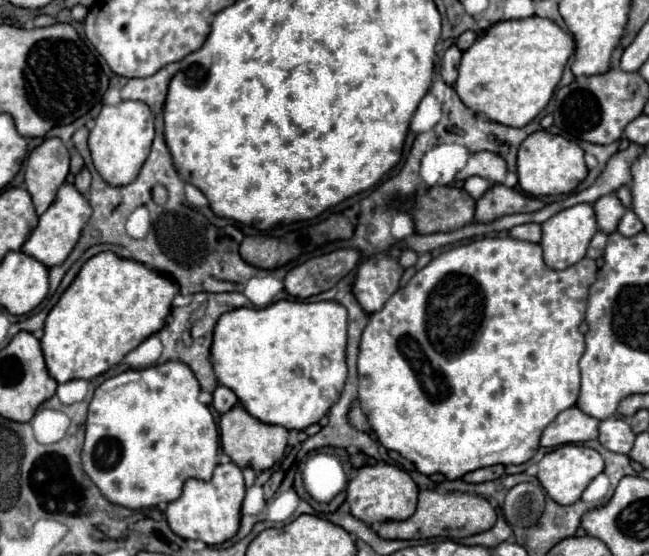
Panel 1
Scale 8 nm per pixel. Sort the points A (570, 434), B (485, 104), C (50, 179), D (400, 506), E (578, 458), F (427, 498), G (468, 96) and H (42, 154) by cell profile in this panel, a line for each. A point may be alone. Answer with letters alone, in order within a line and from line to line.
A
B G
C H
D
E
F

